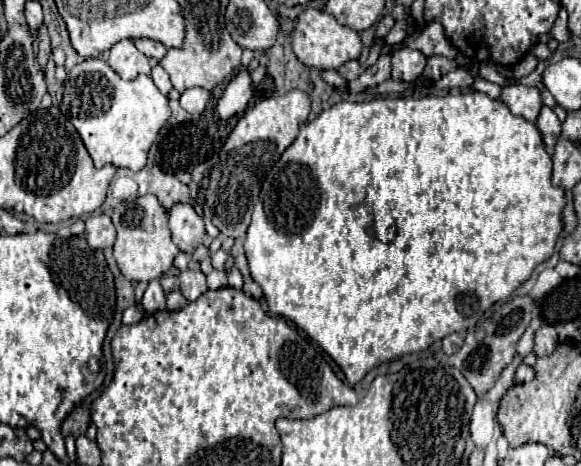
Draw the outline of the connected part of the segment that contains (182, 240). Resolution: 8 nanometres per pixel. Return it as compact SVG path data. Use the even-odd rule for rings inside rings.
M177 203L169 213L169 229L173 233L173 243L183 253L193 253L205 237L205 225L203 219L195 213L191 205Z

